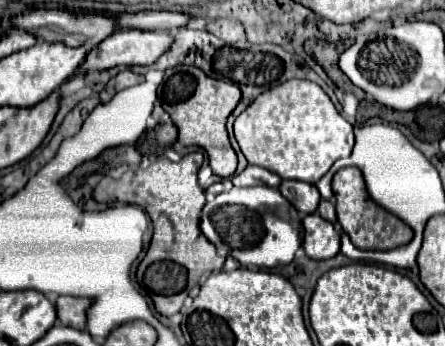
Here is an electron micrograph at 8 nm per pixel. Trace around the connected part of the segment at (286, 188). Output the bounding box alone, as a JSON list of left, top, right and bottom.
[278,180,320,214]

